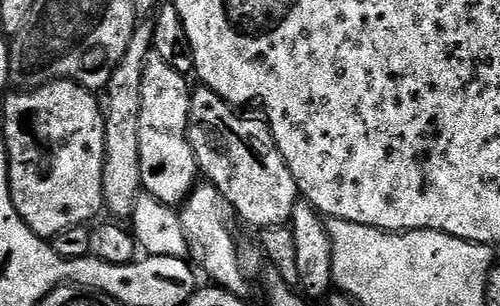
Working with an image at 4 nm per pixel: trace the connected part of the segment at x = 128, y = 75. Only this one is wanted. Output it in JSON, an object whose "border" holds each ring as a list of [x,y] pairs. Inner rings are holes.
{"border":[[[149,20],[138,21],[131,44],[127,44],[123,60],[119,60],[115,72],[111,72],[111,80],[107,80],[103,91],[103,200],[104,209],[110,210],[114,214],[110,215],[117,220],[132,219],[135,200],[143,190],[139,172],[139,112],[143,108],[143,68],[152,54],[153,23]]]}

